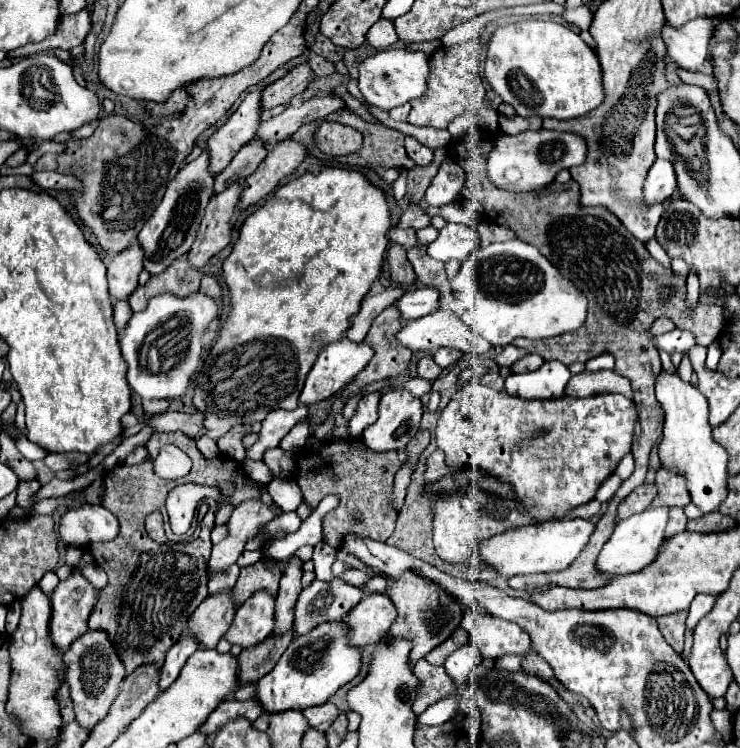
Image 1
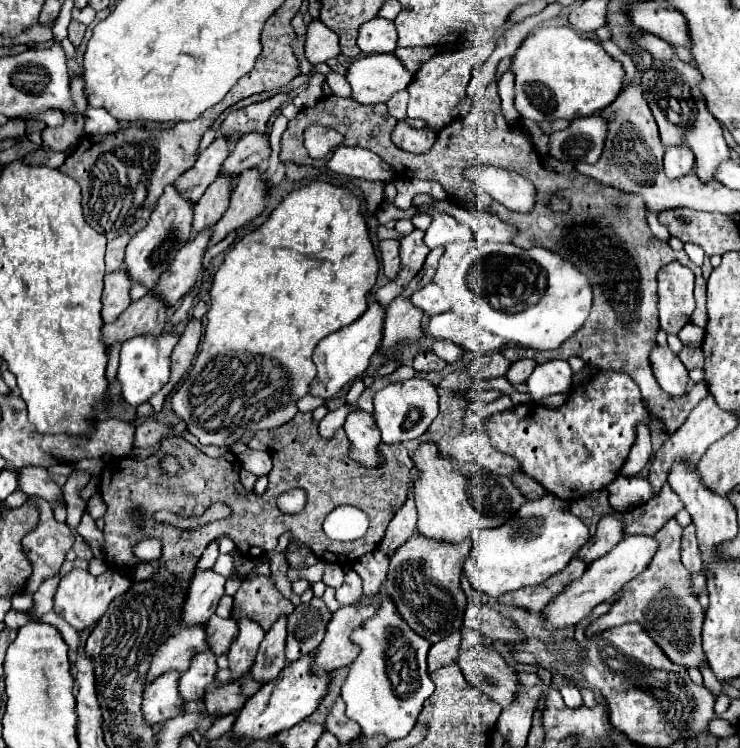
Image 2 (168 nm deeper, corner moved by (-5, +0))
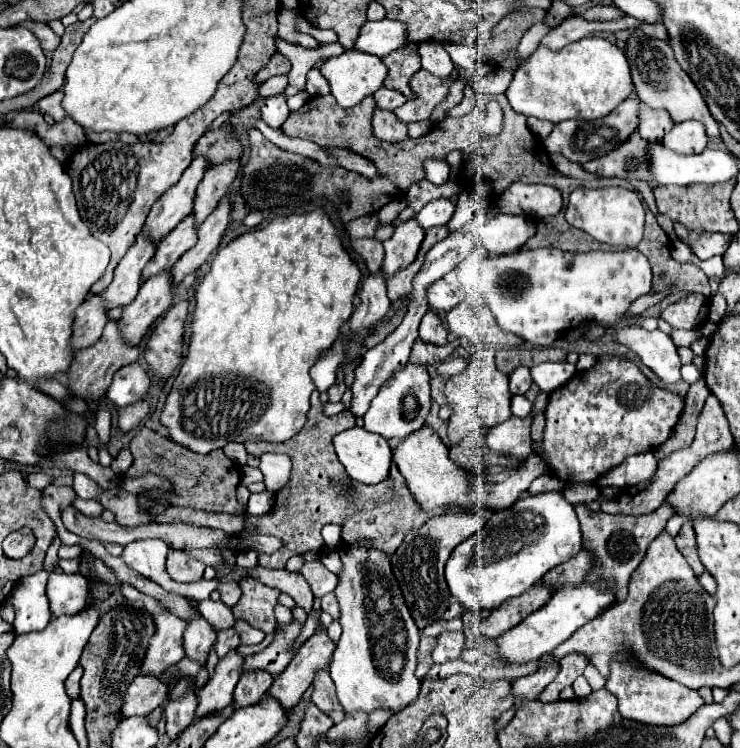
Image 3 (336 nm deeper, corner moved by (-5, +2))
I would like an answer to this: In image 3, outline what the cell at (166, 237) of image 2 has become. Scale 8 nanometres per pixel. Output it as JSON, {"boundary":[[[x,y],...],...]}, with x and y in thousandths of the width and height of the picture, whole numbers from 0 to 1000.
{"boundary":[[[189,311],[184,317],[168,346],[159,352],[154,362],[154,376],[141,389],[141,397],[146,397],[146,413],[173,408],[184,397],[192,373],[192,360],[208,346],[211,333],[214,325],[205,322],[200,314]]]}

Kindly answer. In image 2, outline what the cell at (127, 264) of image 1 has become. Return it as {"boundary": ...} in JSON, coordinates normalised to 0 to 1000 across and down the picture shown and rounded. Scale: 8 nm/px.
{"boundary":[[[168,360],[154,362],[141,370],[141,389],[138,389],[138,413],[135,421],[141,432],[154,432],[159,421],[176,408],[176,370]]]}

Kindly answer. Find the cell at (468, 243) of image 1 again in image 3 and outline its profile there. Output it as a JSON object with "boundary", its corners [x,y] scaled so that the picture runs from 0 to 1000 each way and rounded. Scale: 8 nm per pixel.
{"boundary":[[[589,266],[589,269],[581,269],[565,287],[565,298],[573,309],[584,306],[584,303],[597,303],[597,301],[605,301],[605,295],[614,290],[614,282],[616,282],[616,274],[608,269],[608,266]]]}

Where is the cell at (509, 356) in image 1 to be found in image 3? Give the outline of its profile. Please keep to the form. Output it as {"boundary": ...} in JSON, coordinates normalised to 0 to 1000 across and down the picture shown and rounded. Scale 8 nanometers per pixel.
{"boundary":[[[665,464],[641,472],[632,480],[630,493],[605,507],[600,525],[603,525],[605,541],[611,544],[611,557],[605,566],[605,584],[608,584],[611,595],[616,595],[627,582],[632,582],[638,576],[649,576],[651,571],[668,571],[692,555],[689,552],[692,525],[686,520],[686,501],[673,496],[673,491],[668,485]]]}

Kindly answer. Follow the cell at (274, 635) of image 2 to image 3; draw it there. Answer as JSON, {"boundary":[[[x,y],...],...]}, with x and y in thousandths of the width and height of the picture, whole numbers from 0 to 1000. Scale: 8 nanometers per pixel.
{"boundary":[[[359,894],[332,897],[324,905],[324,913],[319,916],[319,926],[316,926],[319,948],[332,945],[332,943],[343,943],[346,937],[351,937],[351,932],[362,924],[368,910],[370,908],[368,908],[368,902]]]}

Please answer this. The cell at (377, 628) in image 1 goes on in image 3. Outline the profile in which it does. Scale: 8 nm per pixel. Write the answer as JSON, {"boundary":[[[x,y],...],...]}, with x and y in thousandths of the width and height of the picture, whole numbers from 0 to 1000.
{"boundary":[[[441,844],[424,846],[403,868],[403,876],[397,878],[395,889],[389,889],[389,894],[384,894],[384,900],[370,908],[362,926],[381,937],[386,948],[395,948],[405,937],[411,924],[424,913],[427,900],[432,894],[446,894],[451,870],[454,860],[443,852]]]}

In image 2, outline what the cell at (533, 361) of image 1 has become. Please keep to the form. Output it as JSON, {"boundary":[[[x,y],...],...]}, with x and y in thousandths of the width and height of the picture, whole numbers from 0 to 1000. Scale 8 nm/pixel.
{"boundary":[[[703,480],[697,485],[689,488],[686,499],[684,499],[684,507],[692,512],[692,515],[700,515],[700,512],[711,512],[714,501],[722,496],[724,491],[724,483],[719,480]]]}

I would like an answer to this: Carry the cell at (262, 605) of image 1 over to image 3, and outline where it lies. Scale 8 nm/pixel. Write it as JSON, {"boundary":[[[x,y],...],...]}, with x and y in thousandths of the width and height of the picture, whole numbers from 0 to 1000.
{"boundary":[[[314,868],[303,881],[297,881],[289,905],[276,916],[270,926],[268,959],[276,959],[316,937],[314,932],[327,902],[327,889],[330,889],[330,878],[322,873],[322,868]]]}

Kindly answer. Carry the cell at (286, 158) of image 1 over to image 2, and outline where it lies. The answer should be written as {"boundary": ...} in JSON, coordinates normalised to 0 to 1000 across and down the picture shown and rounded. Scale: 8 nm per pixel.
{"boundary":[[[338,226],[319,237],[319,245],[314,245],[314,261],[311,274],[300,293],[286,303],[286,314],[281,322],[281,330],[300,322],[311,309],[324,306],[327,301],[338,298],[343,290],[349,290],[357,282],[359,266],[362,266],[362,250],[354,242],[351,231],[354,226]]]}

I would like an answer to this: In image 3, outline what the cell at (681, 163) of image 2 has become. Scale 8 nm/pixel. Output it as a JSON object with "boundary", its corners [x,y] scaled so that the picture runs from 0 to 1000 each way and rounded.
{"boundary":[[[924,162],[919,167],[911,167],[908,175],[900,178],[895,186],[897,197],[919,207],[949,205],[954,191],[957,191],[957,183],[951,178],[951,170],[943,162]]]}

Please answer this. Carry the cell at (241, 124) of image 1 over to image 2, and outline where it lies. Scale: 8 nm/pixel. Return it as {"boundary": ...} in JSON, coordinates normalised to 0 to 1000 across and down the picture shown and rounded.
{"boundary":[[[295,183],[281,199],[276,199],[265,213],[262,226],[251,229],[238,239],[235,247],[243,255],[243,261],[249,261],[257,271],[268,271],[278,250],[295,237],[297,221],[308,210],[308,202],[311,202],[308,183]]]}

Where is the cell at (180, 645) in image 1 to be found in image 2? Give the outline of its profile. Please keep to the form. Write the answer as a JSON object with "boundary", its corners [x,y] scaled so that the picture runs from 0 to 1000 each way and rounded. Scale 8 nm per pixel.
{"boundary":[[[224,900],[219,908],[195,921],[192,932],[192,959],[200,969],[214,969],[243,956],[243,926],[241,926],[241,900]]]}

